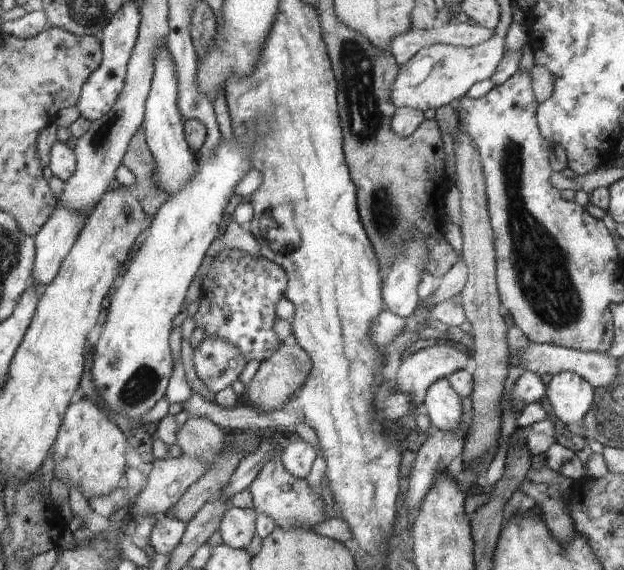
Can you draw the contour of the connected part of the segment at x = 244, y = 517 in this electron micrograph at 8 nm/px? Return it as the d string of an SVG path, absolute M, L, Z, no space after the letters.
M229 507L222 516L219 531L227 546L247 550L256 532L256 510L253 507Z

